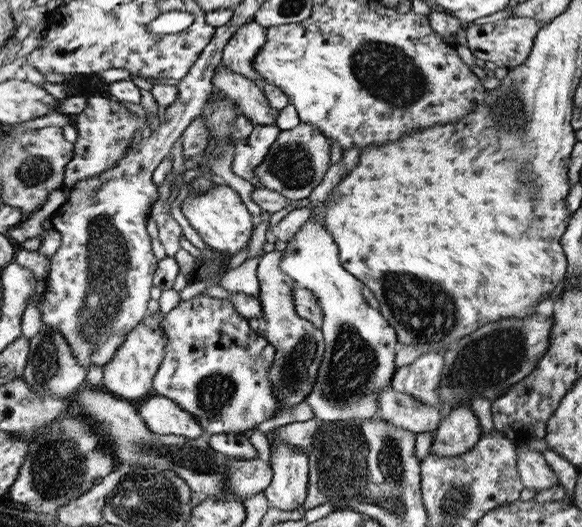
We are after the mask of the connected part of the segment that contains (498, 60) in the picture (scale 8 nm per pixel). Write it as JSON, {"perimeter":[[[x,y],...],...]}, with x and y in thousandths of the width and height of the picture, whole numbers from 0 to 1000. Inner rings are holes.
{"perimeter":[[[878,30],[868,38],[856,38],[849,46],[808,46],[801,53],[804,91],[818,112],[847,118],[856,129],[873,133],[893,125],[907,114],[911,93],[918,87],[921,65],[938,47],[921,36]]]}

